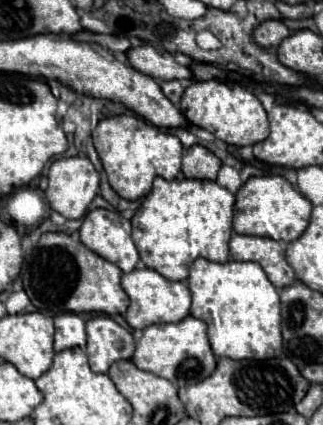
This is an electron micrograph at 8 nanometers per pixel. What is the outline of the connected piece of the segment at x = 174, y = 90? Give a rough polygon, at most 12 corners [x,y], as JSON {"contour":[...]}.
{"contour":[[162,81],[164,95],[178,105],[184,93],[180,81]]}

